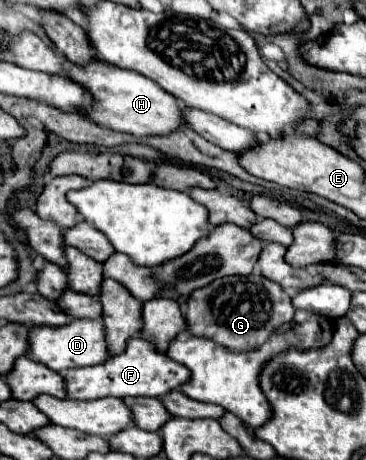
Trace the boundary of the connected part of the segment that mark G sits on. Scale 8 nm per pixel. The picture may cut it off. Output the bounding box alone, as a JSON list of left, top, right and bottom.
[185,274,295,352]

